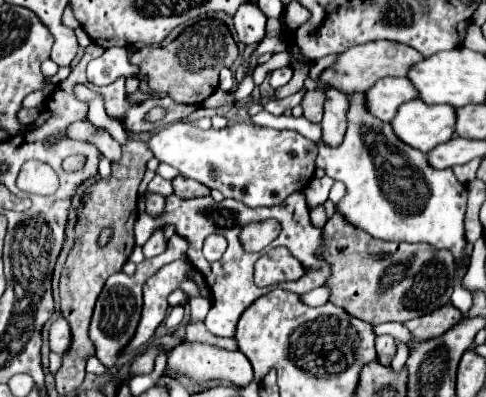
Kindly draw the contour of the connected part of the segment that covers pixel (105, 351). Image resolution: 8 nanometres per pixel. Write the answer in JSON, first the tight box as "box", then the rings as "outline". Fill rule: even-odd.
{"box":[90,234,188,366],"outline":[[[176,234],[170,238],[168,244],[170,246],[168,246],[168,250],[164,254],[140,262],[134,276],[128,276],[124,272],[110,276],[106,286],[104,286],[104,290],[102,290],[102,294],[98,296],[98,302],[96,302],[96,308],[94,308],[94,316],[92,316],[92,324],[90,324],[90,340],[96,346],[96,358],[104,366],[116,366],[118,358],[122,356],[124,348],[128,346],[128,340],[132,340],[132,336],[136,334],[136,328],[138,328],[138,322],[140,322],[140,314],[142,314],[142,286],[144,286],[144,282],[150,276],[154,276],[160,270],[160,266],[178,260],[188,250],[188,242],[184,238],[180,238],[180,236],[176,236]]]}

